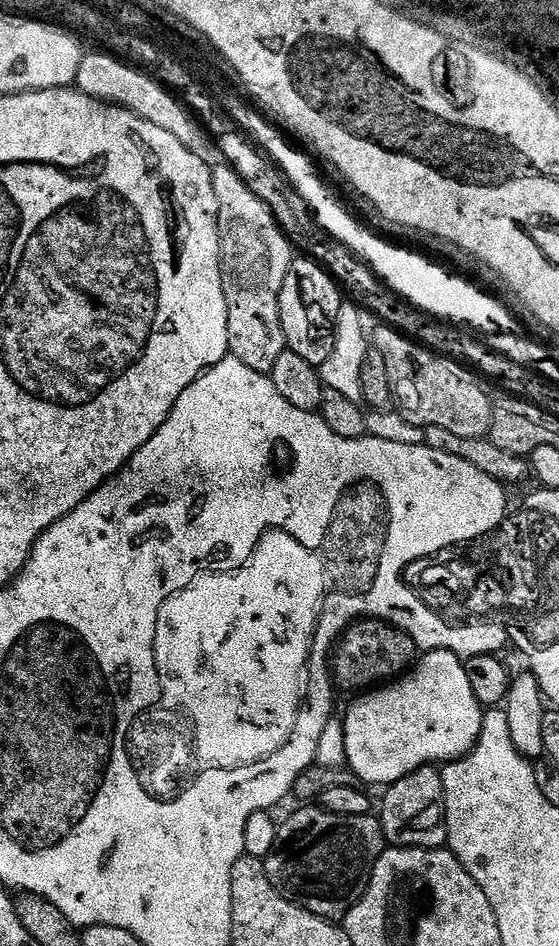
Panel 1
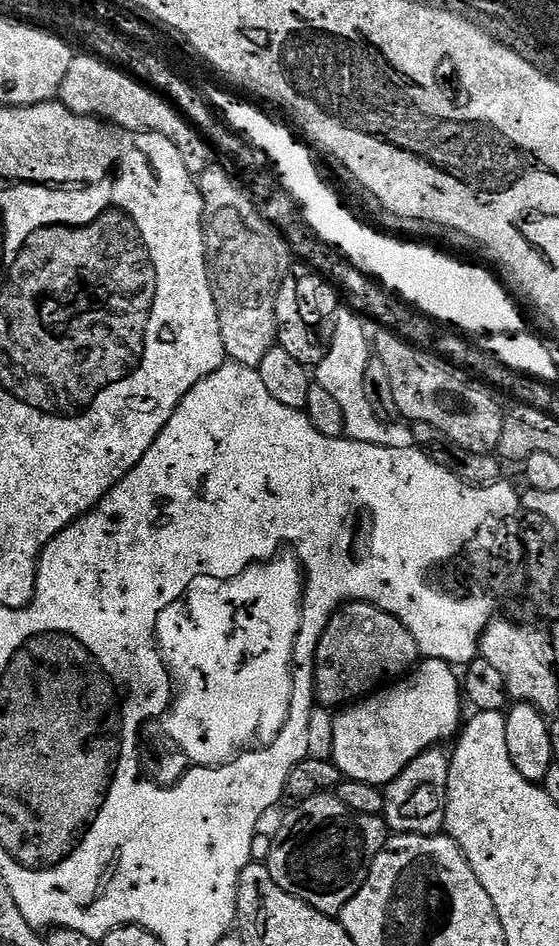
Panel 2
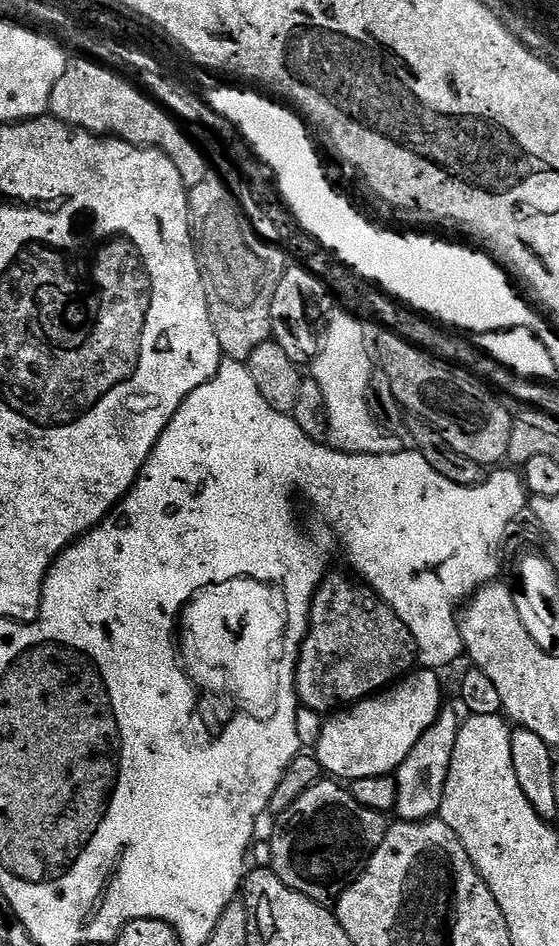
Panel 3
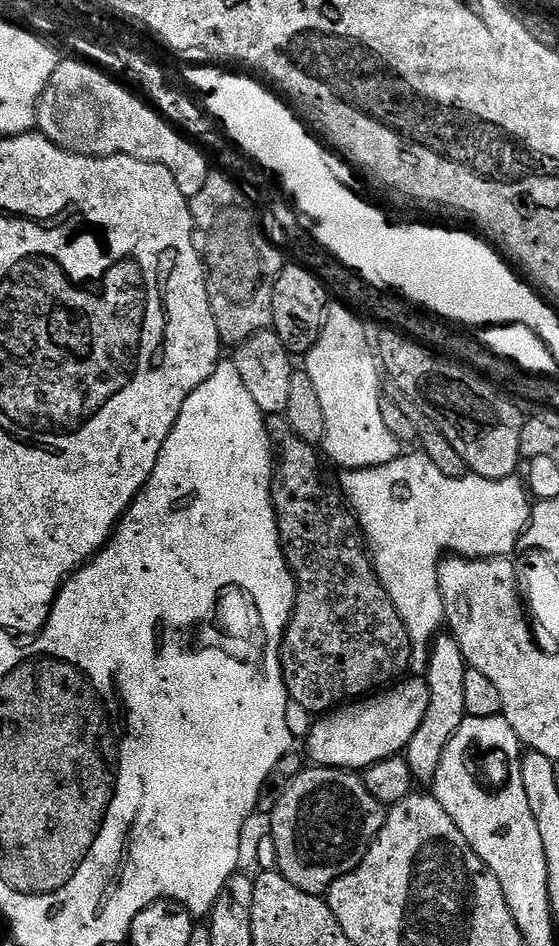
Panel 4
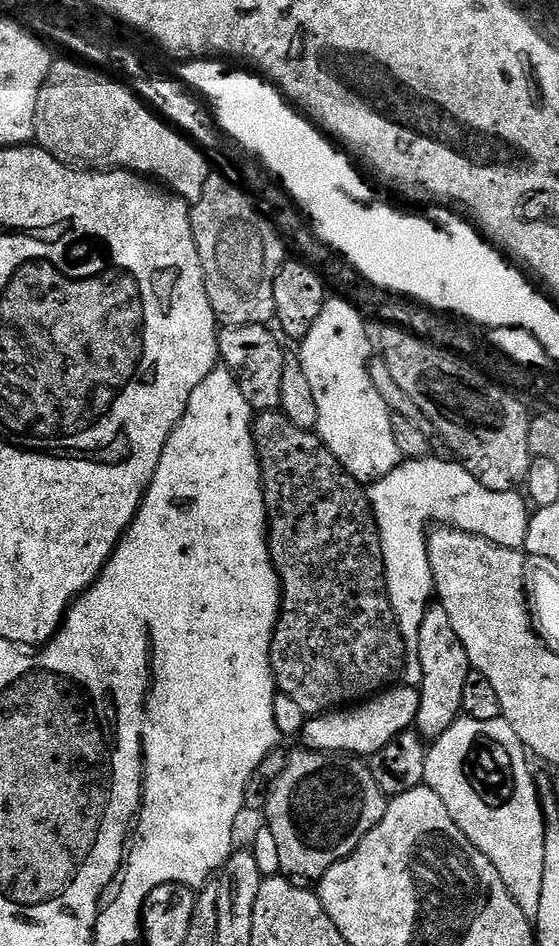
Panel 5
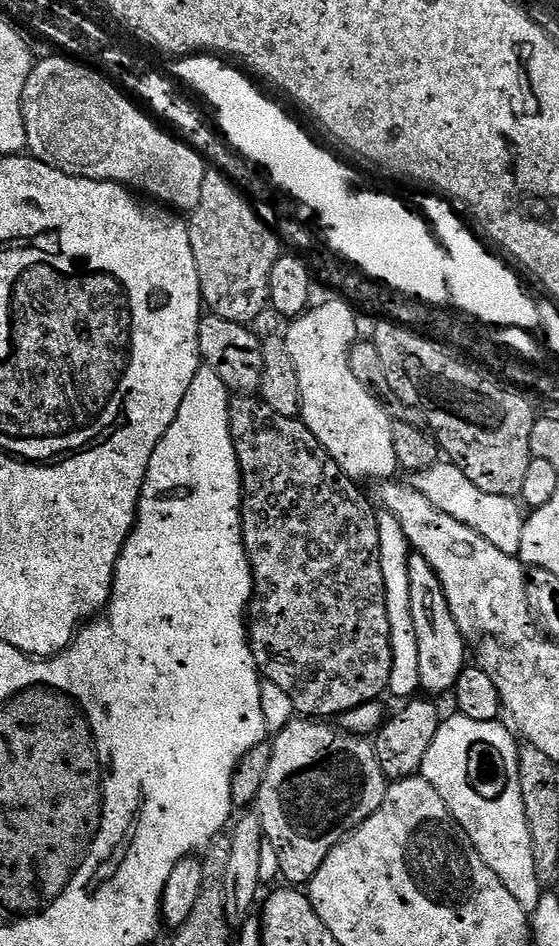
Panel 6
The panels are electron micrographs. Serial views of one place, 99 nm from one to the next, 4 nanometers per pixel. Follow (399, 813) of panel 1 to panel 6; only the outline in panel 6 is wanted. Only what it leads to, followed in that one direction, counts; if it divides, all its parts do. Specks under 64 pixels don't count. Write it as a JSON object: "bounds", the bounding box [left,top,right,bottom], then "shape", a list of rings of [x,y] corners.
{"bounds":[408,554,466,698],"shape":[[[419,554],[408,557],[408,573],[410,574],[410,610],[414,614],[414,634],[418,634],[418,678],[421,689],[429,697],[440,698],[443,692],[451,693],[458,682],[458,674],[466,666],[464,635],[458,630],[458,622],[454,622],[454,614],[450,614],[450,602],[446,602],[446,590],[434,572],[434,566],[426,562]]]}

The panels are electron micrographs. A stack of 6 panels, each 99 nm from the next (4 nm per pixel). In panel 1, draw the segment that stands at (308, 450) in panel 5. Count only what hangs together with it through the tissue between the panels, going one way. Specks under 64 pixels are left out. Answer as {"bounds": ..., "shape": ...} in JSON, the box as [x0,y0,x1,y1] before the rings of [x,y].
{"bounds":[330,618,418,694],"shape":[[[361,618],[348,625],[330,653],[332,683],[337,689],[345,688],[351,694],[371,690],[403,676],[417,659],[418,649],[410,634],[384,620]]]}

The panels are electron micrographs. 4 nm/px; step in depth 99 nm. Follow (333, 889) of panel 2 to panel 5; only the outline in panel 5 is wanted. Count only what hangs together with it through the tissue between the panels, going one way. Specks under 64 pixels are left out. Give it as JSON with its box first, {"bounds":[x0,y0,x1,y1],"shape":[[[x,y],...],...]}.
{"bounds":[263,751,389,882],"shape":[[[299,751],[291,753],[286,770],[271,781],[263,813],[278,846],[281,873],[296,882],[318,882],[382,822],[389,797],[374,782],[374,774],[361,757]]]}

